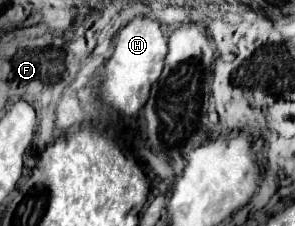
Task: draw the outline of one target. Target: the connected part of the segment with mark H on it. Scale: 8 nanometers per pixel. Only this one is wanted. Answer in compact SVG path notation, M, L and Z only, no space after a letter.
M139 16L123 26L115 36L115 50L111 58L105 60L103 92L99 100L121 116L137 116L137 112L149 100L151 86L159 80L163 70L163 60L167 54L167 40L163 36L161 24L157 20Z

